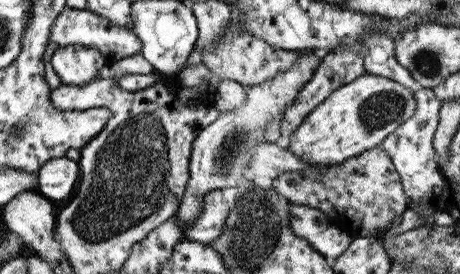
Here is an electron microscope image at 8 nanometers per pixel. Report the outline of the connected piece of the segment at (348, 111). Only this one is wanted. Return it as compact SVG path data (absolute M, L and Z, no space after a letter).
M365 72L330 93L293 132L286 149L314 166L338 165L378 146L414 114L414 90L400 82Z

